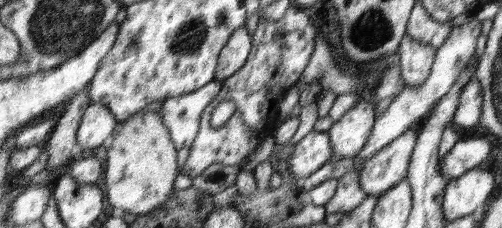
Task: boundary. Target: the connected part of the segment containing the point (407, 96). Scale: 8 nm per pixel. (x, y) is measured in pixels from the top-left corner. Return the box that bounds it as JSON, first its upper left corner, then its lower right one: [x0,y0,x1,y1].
[354,17,482,162]

